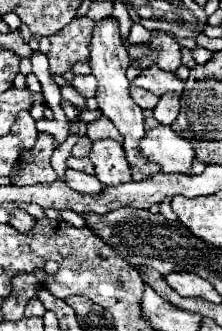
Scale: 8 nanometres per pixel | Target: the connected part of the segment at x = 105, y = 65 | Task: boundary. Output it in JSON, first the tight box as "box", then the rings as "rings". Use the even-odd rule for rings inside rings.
{"box":[90,16,160,180],"rings":[[[106,16],[106,18],[96,22],[96,26],[92,30],[92,40],[90,40],[90,54],[92,54],[90,56],[90,68],[98,80],[98,92],[96,92],[98,108],[102,110],[104,116],[108,116],[114,122],[118,132],[124,136],[124,152],[126,152],[128,164],[132,168],[132,178],[134,180],[146,180],[146,178],[154,176],[156,172],[160,172],[160,166],[142,158],[142,154],[138,150],[138,140],[146,134],[144,126],[142,126],[144,114],[142,114],[142,108],[138,104],[134,104],[134,100],[128,92],[128,86],[130,86],[126,80],[126,68],[130,66],[128,64],[128,52],[122,44],[118,20],[114,16]]]}

